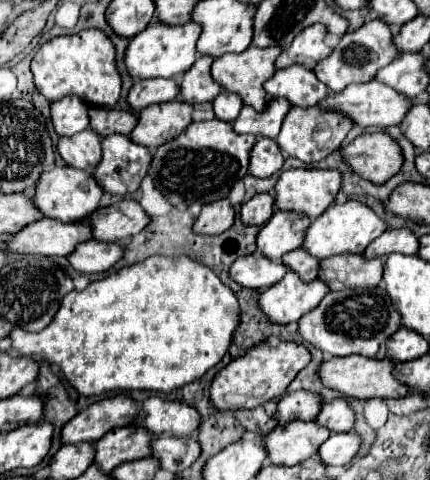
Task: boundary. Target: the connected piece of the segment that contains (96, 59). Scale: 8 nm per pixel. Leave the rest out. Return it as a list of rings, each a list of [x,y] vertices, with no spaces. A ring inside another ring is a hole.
[[[83,29],[73,35],[61,35],[37,51],[31,63],[35,87],[49,101],[63,99],[65,95],[79,95],[97,107],[117,107],[121,97],[121,73],[117,69],[115,45],[101,29]]]

